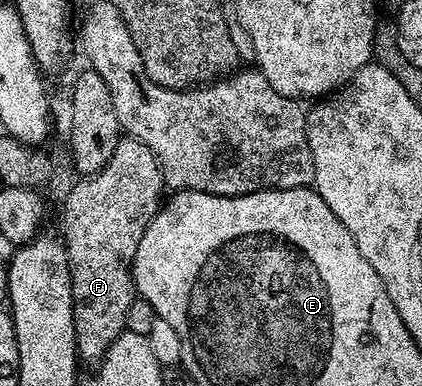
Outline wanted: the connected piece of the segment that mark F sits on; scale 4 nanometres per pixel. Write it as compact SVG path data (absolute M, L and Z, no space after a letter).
M123 136L118 142L112 159L99 171L83 176L70 189L62 205L61 240L66 246L70 264L70 286L74 296L74 332L78 344L79 362L97 366L104 359L108 347L126 329L128 307L136 300L134 287L134 260L136 247L144 239L144 231L152 223L163 204L164 186L158 160L144 143L134 137Z

